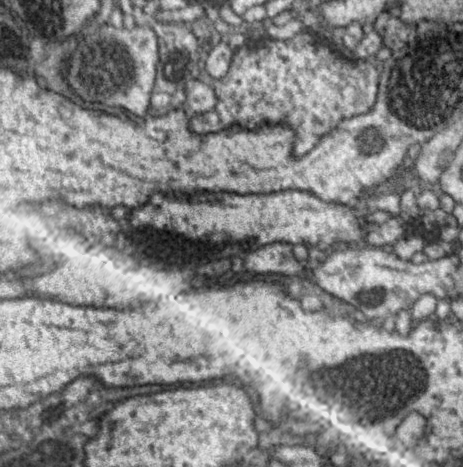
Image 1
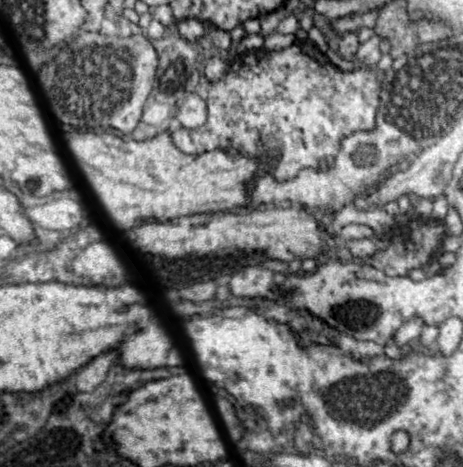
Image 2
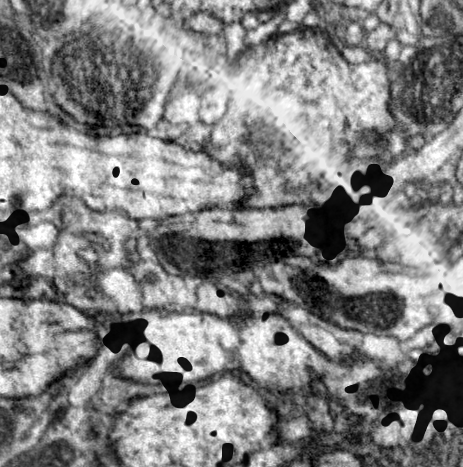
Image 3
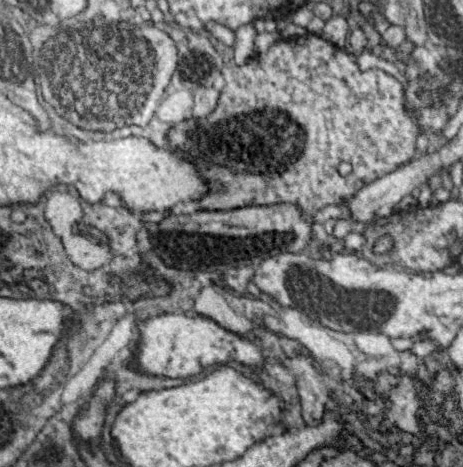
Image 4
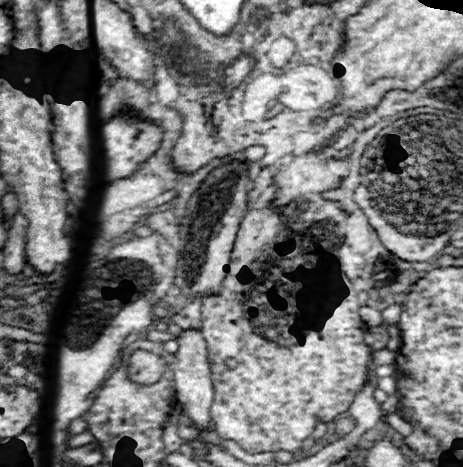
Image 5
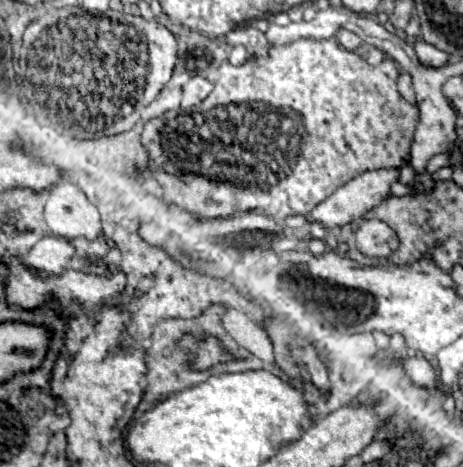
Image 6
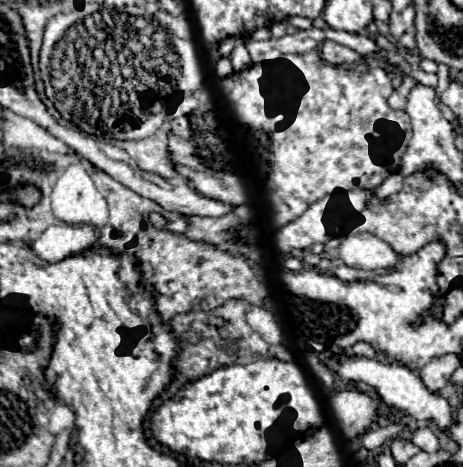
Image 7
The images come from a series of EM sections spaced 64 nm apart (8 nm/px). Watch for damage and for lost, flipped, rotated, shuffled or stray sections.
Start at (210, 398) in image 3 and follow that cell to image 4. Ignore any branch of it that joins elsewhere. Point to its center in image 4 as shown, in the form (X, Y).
(185, 429)

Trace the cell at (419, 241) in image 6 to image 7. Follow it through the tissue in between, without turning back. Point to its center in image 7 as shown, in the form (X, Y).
(429, 209)

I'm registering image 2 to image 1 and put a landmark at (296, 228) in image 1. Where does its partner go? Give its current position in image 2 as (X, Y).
(287, 242)

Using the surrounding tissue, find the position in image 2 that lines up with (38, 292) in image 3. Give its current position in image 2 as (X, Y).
(53, 276)

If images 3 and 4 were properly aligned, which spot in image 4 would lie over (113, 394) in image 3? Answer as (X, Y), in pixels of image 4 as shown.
(108, 390)

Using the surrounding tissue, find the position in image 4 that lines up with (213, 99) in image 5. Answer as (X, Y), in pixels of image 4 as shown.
(112, 294)

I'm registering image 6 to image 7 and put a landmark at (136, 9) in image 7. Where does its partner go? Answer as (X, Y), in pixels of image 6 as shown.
(110, 11)

